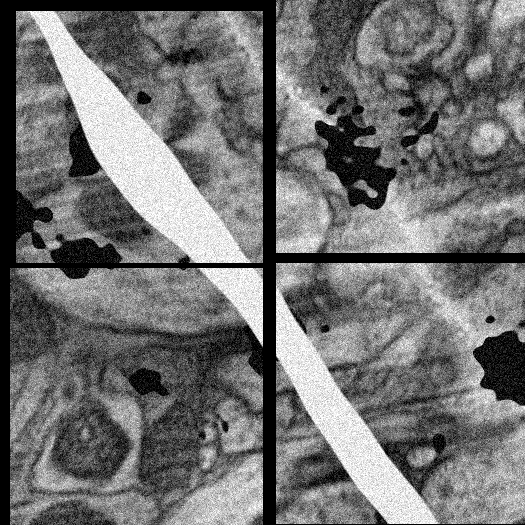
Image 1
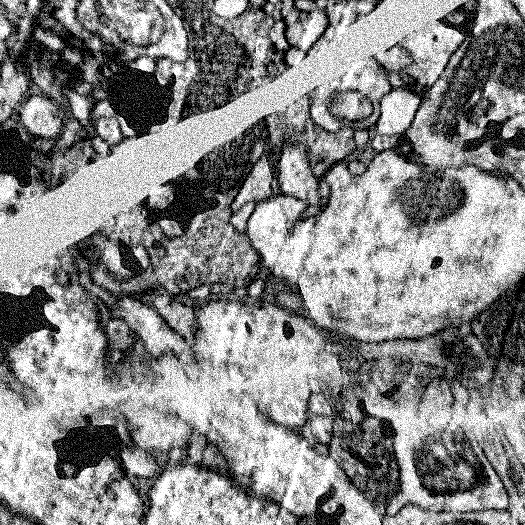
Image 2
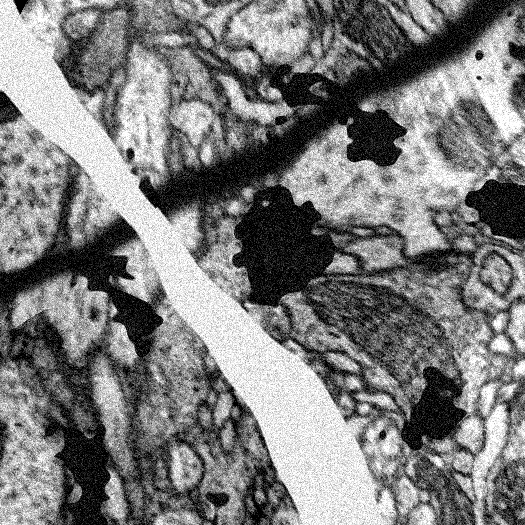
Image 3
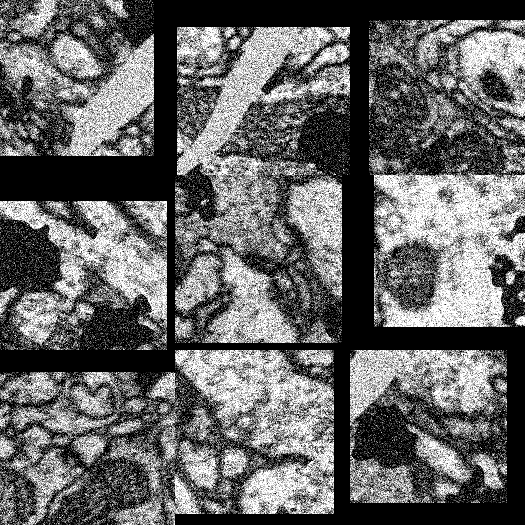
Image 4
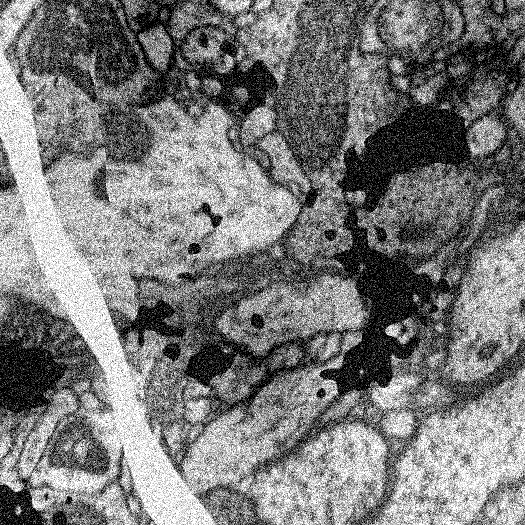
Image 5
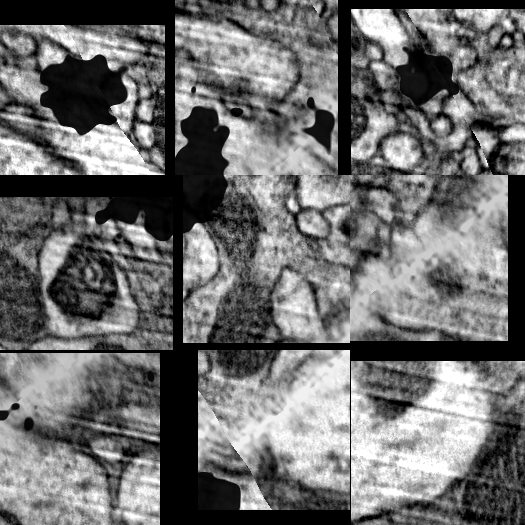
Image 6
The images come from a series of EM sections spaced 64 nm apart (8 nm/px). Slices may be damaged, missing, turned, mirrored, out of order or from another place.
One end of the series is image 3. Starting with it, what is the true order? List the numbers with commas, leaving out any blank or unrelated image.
3, 4, 5, 2, 1, 6

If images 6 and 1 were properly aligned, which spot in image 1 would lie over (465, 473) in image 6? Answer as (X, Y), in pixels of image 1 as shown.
(49, 301)

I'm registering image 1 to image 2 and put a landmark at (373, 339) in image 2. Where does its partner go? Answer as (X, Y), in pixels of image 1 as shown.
(181, 331)

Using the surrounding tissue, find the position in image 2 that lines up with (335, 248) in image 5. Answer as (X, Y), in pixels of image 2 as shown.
(207, 270)

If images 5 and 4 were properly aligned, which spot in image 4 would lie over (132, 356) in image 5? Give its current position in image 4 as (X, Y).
(406, 53)

